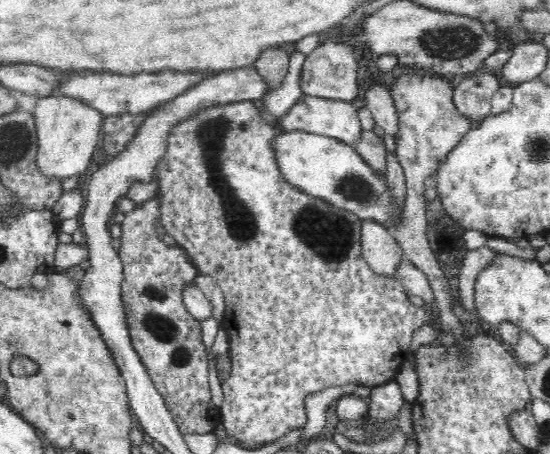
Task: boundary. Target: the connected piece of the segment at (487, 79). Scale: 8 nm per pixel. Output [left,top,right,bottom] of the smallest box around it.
[453,72,500,122]

